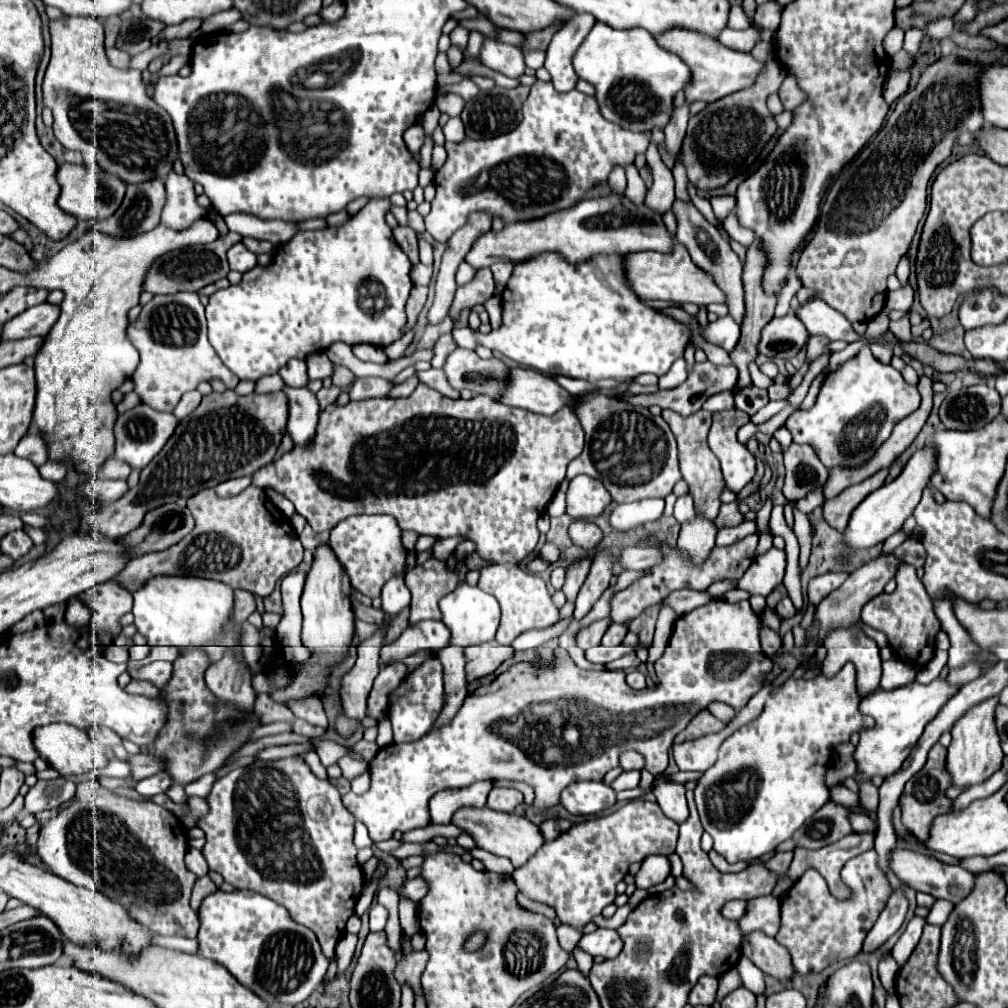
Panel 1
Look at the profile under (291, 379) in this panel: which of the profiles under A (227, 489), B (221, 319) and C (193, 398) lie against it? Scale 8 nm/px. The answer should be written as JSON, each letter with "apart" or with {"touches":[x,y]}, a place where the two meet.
{"A":"apart","B":{"touches":[290,359]},"C":"apart"}

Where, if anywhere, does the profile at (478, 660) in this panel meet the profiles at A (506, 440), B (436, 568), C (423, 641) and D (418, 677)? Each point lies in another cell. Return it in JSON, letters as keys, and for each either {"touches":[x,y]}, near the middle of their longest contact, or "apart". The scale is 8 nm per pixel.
{"A":{"touches":[501,643]},"B":"apart","C":"apart","D":"apart"}

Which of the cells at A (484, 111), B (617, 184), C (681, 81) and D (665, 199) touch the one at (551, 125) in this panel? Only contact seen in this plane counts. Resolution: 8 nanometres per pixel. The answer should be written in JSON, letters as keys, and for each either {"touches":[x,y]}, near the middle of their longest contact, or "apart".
{"A":{"touches":[511,129]},"B":{"touches":[612,171]},"C":{"touches":[615,123]},"D":{"touches":[648,144]}}

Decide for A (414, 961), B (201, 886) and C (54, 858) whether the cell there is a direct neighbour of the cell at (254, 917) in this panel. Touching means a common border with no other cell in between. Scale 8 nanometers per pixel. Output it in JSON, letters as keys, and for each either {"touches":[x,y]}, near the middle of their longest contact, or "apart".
{"A":"apart","B":{"touches":[205,897]},"C":{"touches":[199,923]}}

